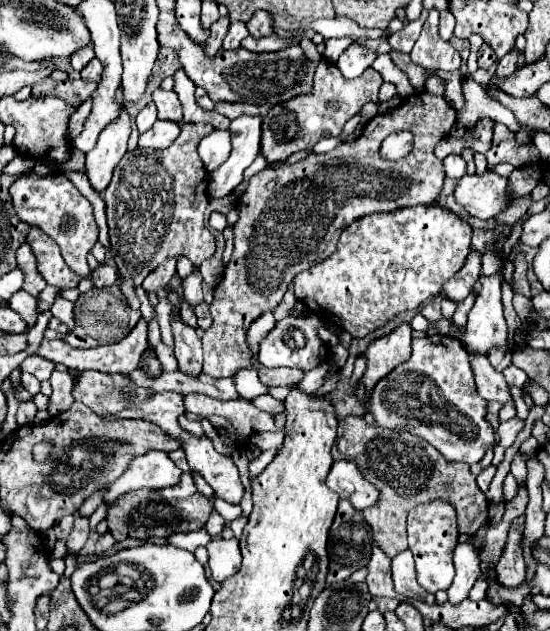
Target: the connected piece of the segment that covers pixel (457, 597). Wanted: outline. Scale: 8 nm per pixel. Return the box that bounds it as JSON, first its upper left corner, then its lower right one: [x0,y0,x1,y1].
[447,543,483,603]

